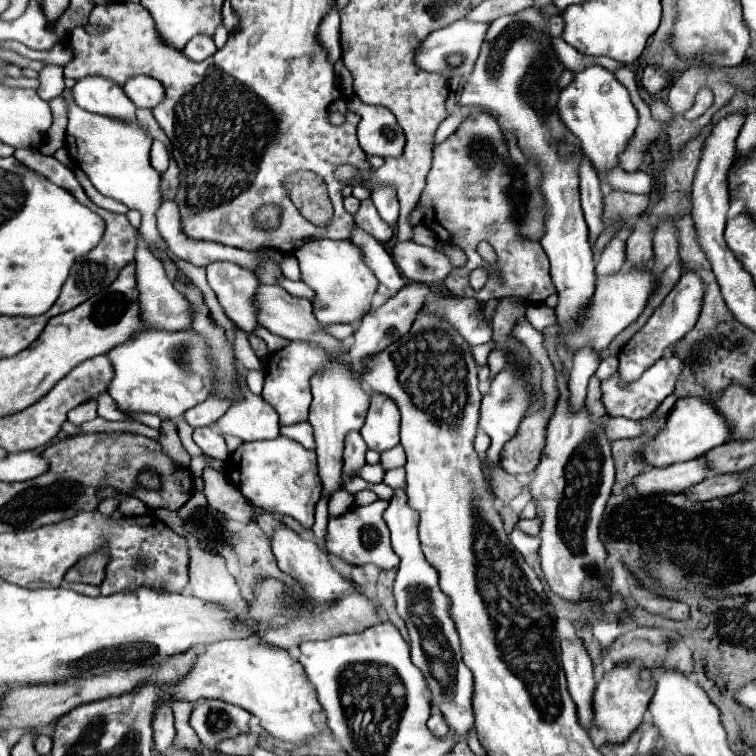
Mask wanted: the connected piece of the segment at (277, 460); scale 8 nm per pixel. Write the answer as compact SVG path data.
M289 437L273 441L243 443L227 459L227 477L233 481L249 503L271 513L283 513L297 519L307 531L315 519L315 505L321 499L321 479L317 471L315 451L305 449Z

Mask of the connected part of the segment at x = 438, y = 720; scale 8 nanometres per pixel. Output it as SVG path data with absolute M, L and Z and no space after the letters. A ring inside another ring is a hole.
M441 713L431 715L431 719L427 721L427 727L429 727L429 731L431 731L435 737L445 737L445 735L449 733L449 727L445 725L445 719L441 717Z

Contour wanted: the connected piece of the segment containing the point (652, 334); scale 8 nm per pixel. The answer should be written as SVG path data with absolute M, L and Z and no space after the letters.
M693 273L681 275L677 285L673 287L673 291L653 311L653 315L641 327L641 331L637 331L631 337L631 341L621 349L619 369L617 369L621 385L629 385L629 383L637 381L645 369L649 369L657 359L663 357L663 351L667 351L671 345L675 345L679 339L683 339L693 329L693 325L697 323L699 307L701 307L701 289L703 289L703 285L701 285L701 281L697 281L697 277L693 277Z

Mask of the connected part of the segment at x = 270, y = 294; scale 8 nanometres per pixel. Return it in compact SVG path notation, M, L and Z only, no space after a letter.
M259 285L257 293L253 297L255 305L257 305L257 321L259 325L263 325L265 329L269 329L275 335L281 335L289 341L311 341L321 345L327 353L331 355L339 355L343 349L343 343L329 337L323 327L317 323L317 319L311 313L311 301L307 301L305 297L295 297L285 293L285 289L281 289L279 285Z

